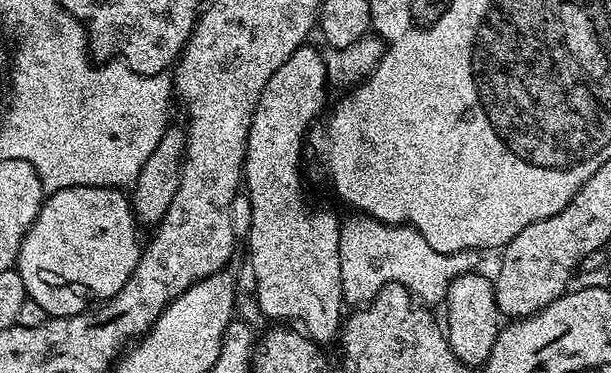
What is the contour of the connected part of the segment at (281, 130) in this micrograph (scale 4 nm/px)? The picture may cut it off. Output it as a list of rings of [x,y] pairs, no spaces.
[[[303,45],[297,47],[292,53],[292,57],[288,57],[288,61],[284,61],[284,65],[280,65],[280,69],[276,69],[276,73],[272,73],[272,77],[268,81],[268,85],[264,85],[264,93],[260,93],[260,101],[254,110],[252,117],[252,125],[248,133],[248,141],[246,142],[246,161],[244,164],[244,191],[250,194],[250,264],[249,270],[253,272],[255,281],[259,309],[261,314],[270,321],[289,321],[291,324],[297,325],[309,338],[317,341],[319,344],[326,345],[330,338],[337,336],[340,331],[340,324],[344,319],[344,300],[342,298],[342,282],[340,281],[340,226],[339,216],[334,216],[330,211],[313,211],[312,208],[306,207],[306,191],[302,188],[302,142],[306,139],[306,130],[314,123],[314,118],[318,114],[323,114],[322,106],[326,103],[325,87],[328,87],[326,77],[326,60],[323,52],[317,51],[311,45]]]

